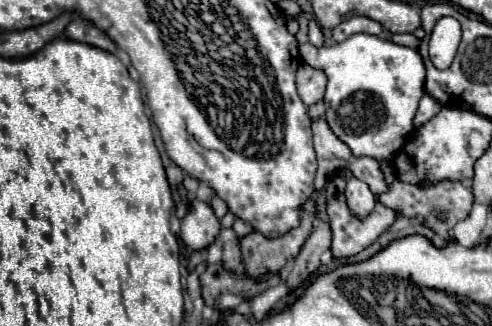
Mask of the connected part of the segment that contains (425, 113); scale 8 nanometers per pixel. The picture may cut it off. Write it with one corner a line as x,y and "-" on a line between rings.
424,94
422,100
420,100
420,106
418,106
418,112
416,112
416,116
414,116
414,128
416,128
416,130
422,128
422,126
424,126
432,116
436,116
440,110
442,110
442,104
436,102
432,96

